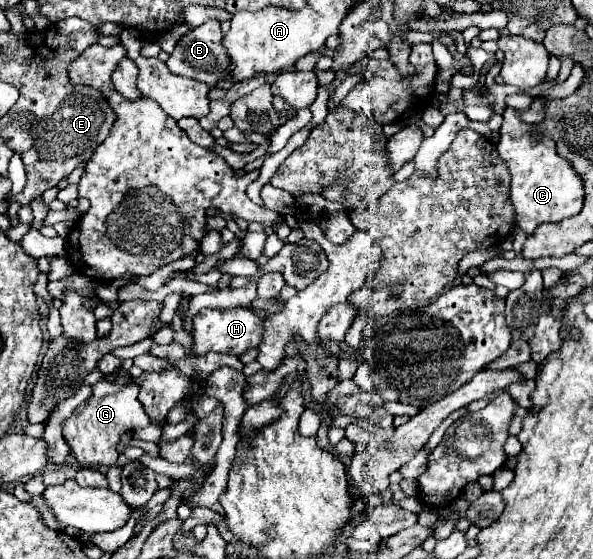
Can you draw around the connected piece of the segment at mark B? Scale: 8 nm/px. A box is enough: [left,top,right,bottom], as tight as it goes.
[166,20,232,90]

